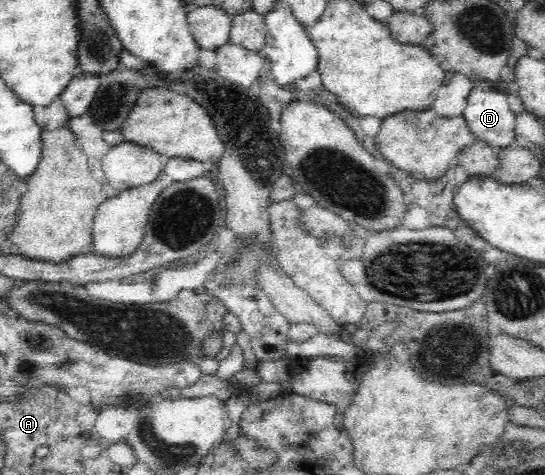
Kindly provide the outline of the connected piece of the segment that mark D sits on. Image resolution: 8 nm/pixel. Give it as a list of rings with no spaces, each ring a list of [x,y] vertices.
[[[474,87],[468,95],[463,117],[478,141],[502,149],[515,142],[516,115],[513,111],[508,95],[502,90]]]

